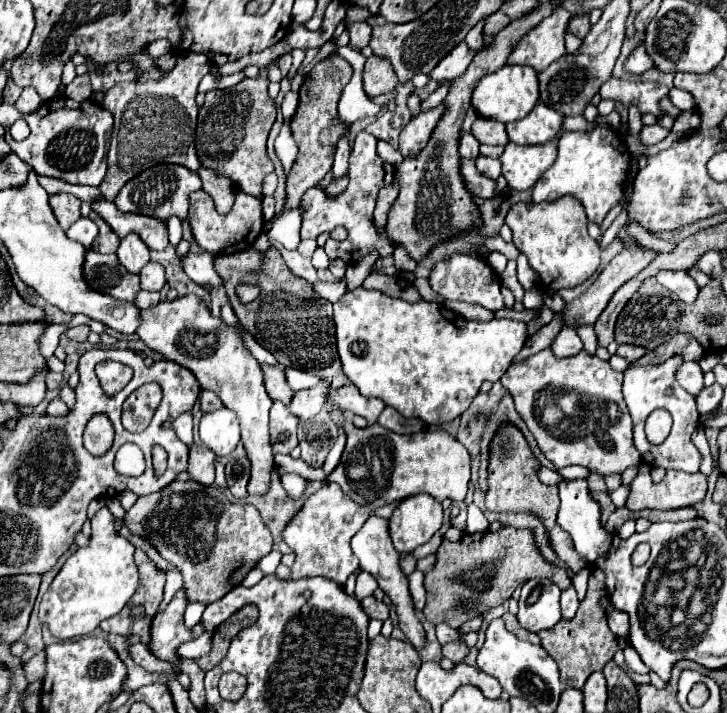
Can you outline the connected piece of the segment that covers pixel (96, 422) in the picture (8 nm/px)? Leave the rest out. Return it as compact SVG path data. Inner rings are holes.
M95 414L87 422L83 433L83 444L93 456L101 456L111 448L114 440L114 428L105 414Z

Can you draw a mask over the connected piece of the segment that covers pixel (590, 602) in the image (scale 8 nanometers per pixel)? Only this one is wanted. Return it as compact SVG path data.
M591 570L591 572L593 574L589 576L589 590L577 610L577 616L571 620L561 620L551 630L541 630L537 634L541 640L541 646L549 652L549 656L559 666L563 686L571 686L571 688L583 688L589 674L595 670L601 670L613 658L613 654L617 650L617 636L609 630L607 614L599 604L599 600L607 594L605 582L603 582L603 572L599 572L599 570Z

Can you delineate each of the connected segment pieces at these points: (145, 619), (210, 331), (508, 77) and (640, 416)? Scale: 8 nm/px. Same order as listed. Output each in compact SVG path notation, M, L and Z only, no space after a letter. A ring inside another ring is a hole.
M143 550L135 552L135 564L139 564L143 588L139 588L139 592L127 602L127 608L123 608L123 612L119 612L119 616L103 620L101 628L105 632L139 634L143 644L147 644L151 620L157 614L157 608L163 598L165 572L161 568L157 568Z
M195 294L175 298L173 302L159 302L153 308L141 310L137 334L151 350L161 352L167 360L189 368L203 390L215 392L223 404L237 414L241 422L241 442L251 460L247 492L251 496L265 494L269 488L269 472L273 468L271 444L267 440L269 408L273 400L265 392L259 362L243 348L239 334L221 318L213 318L207 306Z
M505 64L499 72L487 74L483 80L479 80L473 92L473 108L477 110L477 114L483 118L499 120L503 124L525 118L535 108L537 102L539 102L539 78L531 66Z
M675 354L673 358L669 358L667 362L659 364L659 366L635 366L629 368L625 372L625 382L623 382L623 398L627 402L627 408L631 412L633 418L633 440L637 450L641 452L643 460L649 462L653 467L675 468L675 470L683 470L683 472L697 472L699 464L701 464L701 454L699 450L693 446L691 442L691 434L697 430L699 426L699 412L697 412L697 404L695 404L695 396L691 396L687 390L683 390L677 384L677 370L683 364L683 356ZM655 408L667 408L673 416L673 428L671 434L665 438L665 442L661 444L651 444L645 438L645 418L655 410Z

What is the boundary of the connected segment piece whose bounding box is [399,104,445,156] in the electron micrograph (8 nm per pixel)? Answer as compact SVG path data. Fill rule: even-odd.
M439 104L435 108L429 108L425 112L421 112L419 116L411 118L409 124L403 126L401 136L399 136L399 152L403 156L409 154L417 154L425 144L438 124L443 112L445 112L445 104Z

